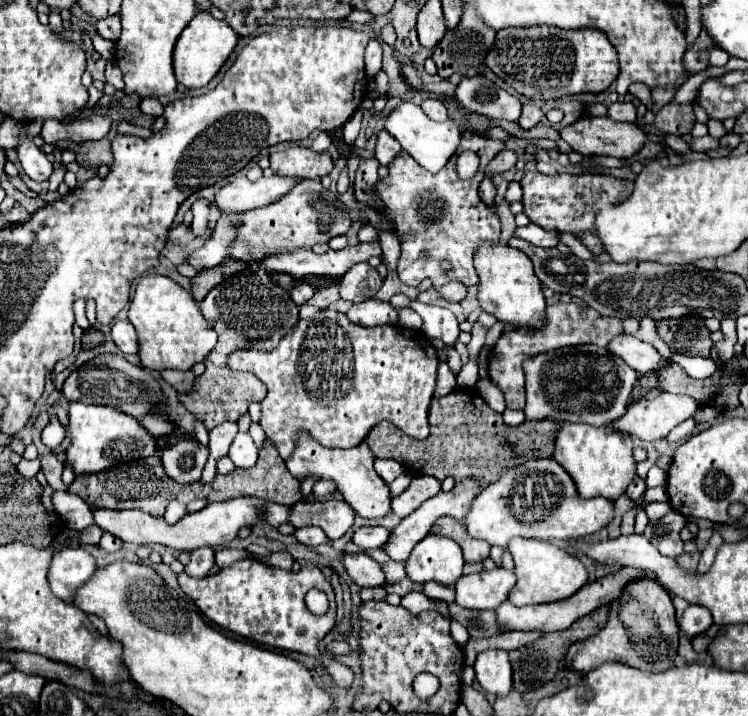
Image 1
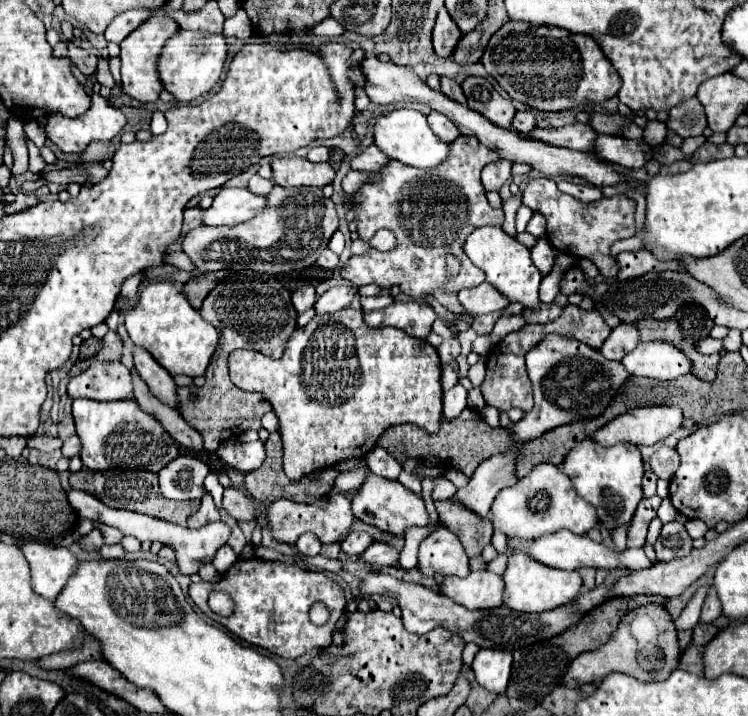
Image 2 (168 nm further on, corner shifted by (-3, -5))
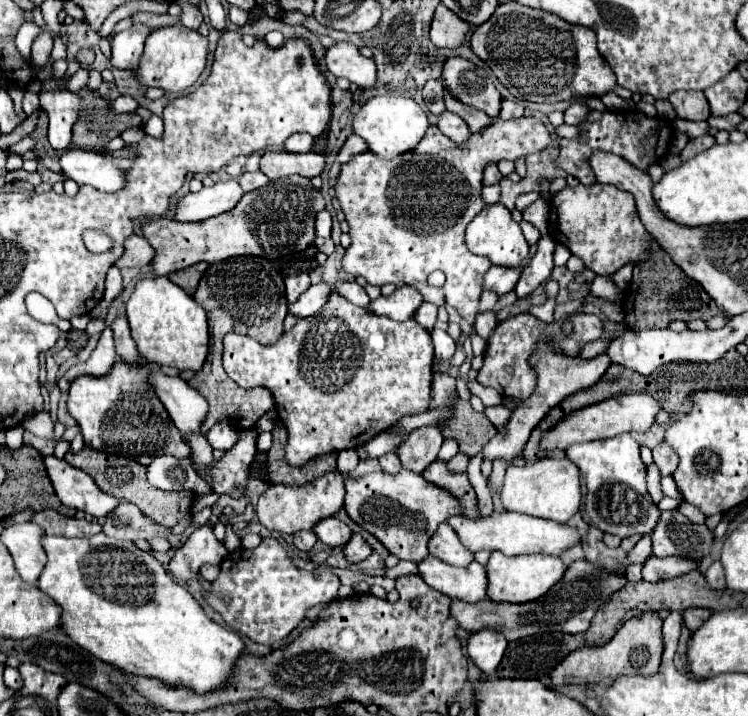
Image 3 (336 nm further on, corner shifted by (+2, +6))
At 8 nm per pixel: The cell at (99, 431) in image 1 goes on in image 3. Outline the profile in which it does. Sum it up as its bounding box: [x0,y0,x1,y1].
[67,360,191,466]

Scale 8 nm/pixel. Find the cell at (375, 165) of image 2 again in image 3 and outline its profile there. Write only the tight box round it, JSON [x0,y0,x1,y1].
[335,134,367,164]

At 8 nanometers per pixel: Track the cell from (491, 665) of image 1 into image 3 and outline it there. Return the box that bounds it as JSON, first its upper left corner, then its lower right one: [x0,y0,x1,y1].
[467,628,507,676]

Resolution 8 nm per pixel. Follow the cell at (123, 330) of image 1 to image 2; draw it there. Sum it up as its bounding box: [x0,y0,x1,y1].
[132,345,178,407]

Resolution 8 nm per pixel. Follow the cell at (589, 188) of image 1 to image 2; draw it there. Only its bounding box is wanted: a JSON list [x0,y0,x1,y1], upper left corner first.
[522,177,636,277]

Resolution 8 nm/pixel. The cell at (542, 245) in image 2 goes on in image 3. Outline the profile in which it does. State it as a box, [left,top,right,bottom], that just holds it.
[515,236,555,298]

